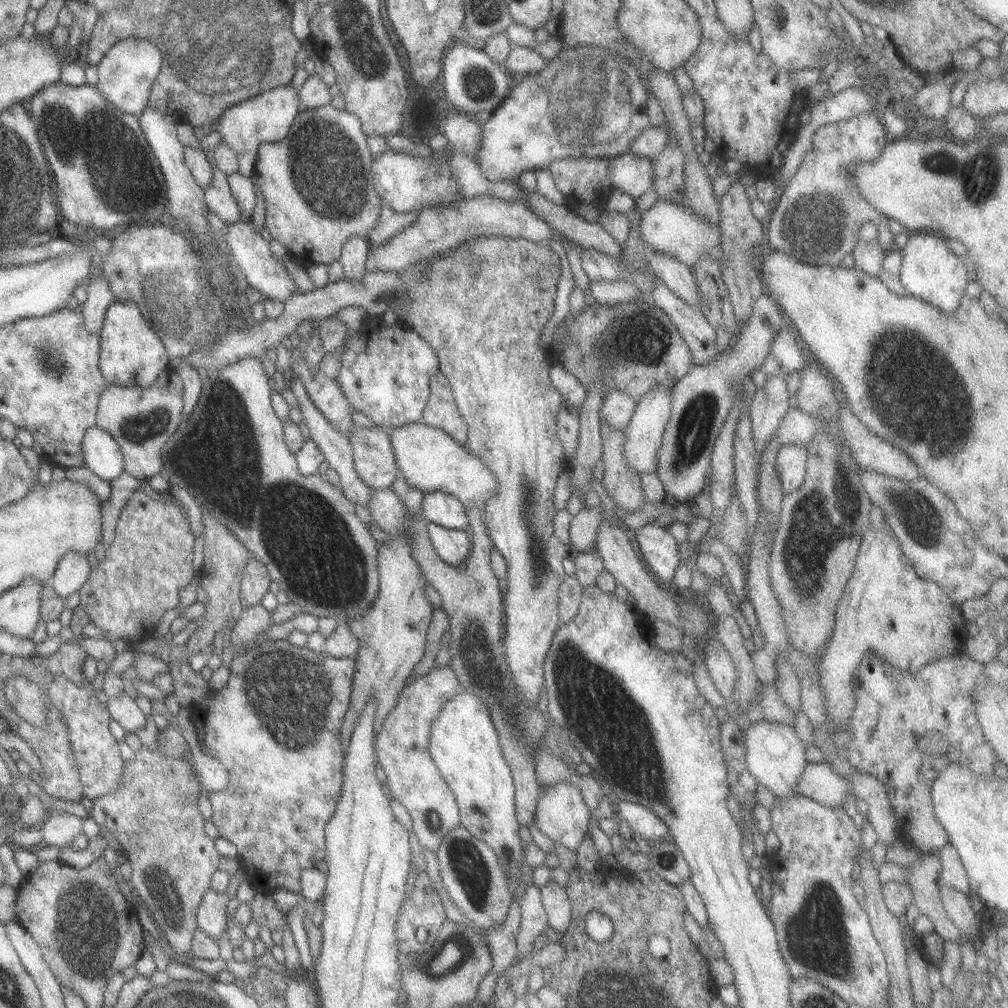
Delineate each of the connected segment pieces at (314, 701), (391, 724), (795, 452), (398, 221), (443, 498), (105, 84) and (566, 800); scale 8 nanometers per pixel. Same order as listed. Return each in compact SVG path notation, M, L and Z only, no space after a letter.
M285 639L266 640L250 645L241 654L234 654L228 667L229 678L225 686L207 700L203 697L191 710L191 718L195 718L196 740L200 751L223 765L227 771L227 784L223 790L208 792L208 801L212 810L212 823L218 831L219 839L227 840L235 846L235 857L240 861L246 881L259 894L267 894L276 889L287 890L293 895L299 895L300 876L303 870L316 868L319 860L324 860L324 828L333 814L342 785L342 760L344 754L340 749L340 732L342 718L349 706L351 680L354 672L352 657L331 658L321 653L313 652L307 647L289 644Z
M448 665L435 667L401 689L395 706L384 718L373 741L376 764L385 773L389 796L410 816L412 832L420 847L435 850L450 830L460 826L457 805L428 751L432 722L448 698L462 690Z
M780 446L775 454L775 473L781 494L797 490L805 476L807 452L803 446Z
M381 204L375 226L365 236L366 241L374 247L384 244L394 234L407 228L416 219L416 215L417 211L397 213L393 212L390 206Z
M425 493L420 511L426 522L448 530L465 530L467 517L464 505L445 493Z
M125 38L115 42L96 66L98 79L94 87L99 94L118 111L137 117L146 108L151 82L162 67L162 52L148 40Z
M557 782L548 785L541 796L538 796L533 820L535 820L539 832L545 834L552 842L559 842L565 848L575 850L588 834L589 815L590 811L583 804L580 792L566 782Z

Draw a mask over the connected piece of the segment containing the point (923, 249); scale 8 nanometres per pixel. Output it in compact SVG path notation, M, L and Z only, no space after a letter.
M929 232L910 233L901 249L902 261L898 272L898 279L905 294L935 306L943 314L951 314L957 308L959 298L965 295L964 288L971 277L968 270L965 272L963 264L945 246L947 242L944 238Z

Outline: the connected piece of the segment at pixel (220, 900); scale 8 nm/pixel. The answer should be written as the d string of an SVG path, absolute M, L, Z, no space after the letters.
M231 888L225 893L215 893L207 890L195 914L196 928L207 934L211 940L219 942L223 930L226 930L230 918L227 917L226 907L231 898Z

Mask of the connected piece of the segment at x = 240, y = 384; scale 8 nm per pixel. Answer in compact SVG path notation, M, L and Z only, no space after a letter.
M242 358L237 362L220 367L217 371L207 370L208 377L206 382L203 383L195 408L191 410L189 418L181 426L178 426L169 440L163 444L161 450L161 467L163 467L163 470L160 475L171 487L177 486L188 492L202 510L207 511L217 522L220 522L247 549L251 557L263 563L263 566L266 566L269 580L279 585L280 590L286 594L288 600L295 606L296 611L316 617L331 616L337 622L358 618L366 610L369 610L370 604L376 599L378 593L376 563L378 545L368 532L366 524L363 524L355 515L354 504L341 494L336 485L332 486L327 481L321 480L318 474L311 477L298 474L293 453L287 450L282 440L282 422L275 416L270 406L270 396L273 392L268 386L268 378L262 369L261 361L262 358Z

